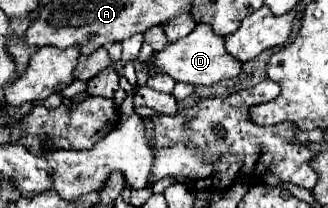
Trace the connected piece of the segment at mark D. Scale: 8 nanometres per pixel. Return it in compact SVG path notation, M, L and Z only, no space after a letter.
M204 23L196 25L196 29L190 35L186 35L174 43L168 43L168 47L164 51L158 51L154 55L154 59L150 63L146 63L148 75L166 73L174 81L182 81L182 83L190 83L190 85L198 85L198 83L212 85L212 83L218 83L222 79L232 79L240 73L240 69L242 69L242 63L226 53L224 37L216 35Z

